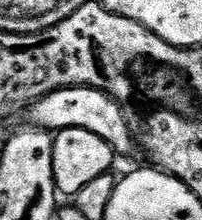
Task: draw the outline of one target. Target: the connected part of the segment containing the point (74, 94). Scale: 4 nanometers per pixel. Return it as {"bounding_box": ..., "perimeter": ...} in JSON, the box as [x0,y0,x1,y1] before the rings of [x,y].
{"bounding_box":[28,85,135,154],"perimeter":[[[77,85],[71,89],[57,89],[46,97],[41,97],[39,101],[33,102],[28,112],[30,112],[31,126],[51,131],[60,129],[92,131],[92,135],[100,135],[104,143],[112,146],[115,154],[135,152],[134,134],[130,132],[130,124],[126,121],[126,116],[122,114],[121,107],[99,89],[89,89],[83,85]]]}

